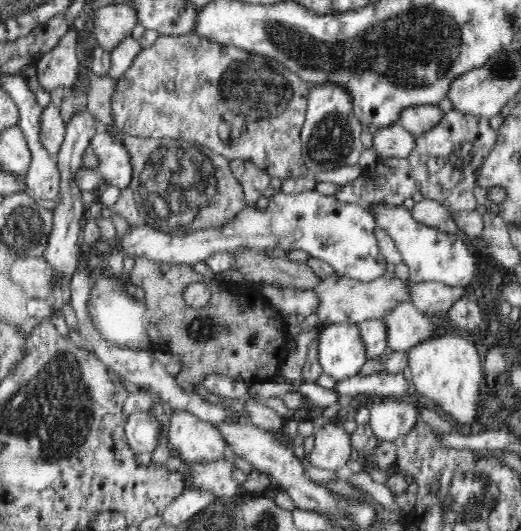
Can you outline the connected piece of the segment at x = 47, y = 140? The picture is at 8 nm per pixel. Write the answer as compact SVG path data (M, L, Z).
M54 104L47 105L41 113L41 145L51 155L57 156L64 142L66 134L66 125L61 117L60 108Z

